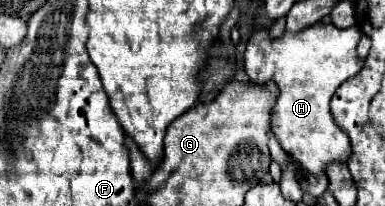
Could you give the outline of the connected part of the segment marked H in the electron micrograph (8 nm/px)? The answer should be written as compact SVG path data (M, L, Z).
M317 23L299 33L285 33L281 39L271 39L259 29L247 42L243 67L253 83L273 81L279 89L271 111L271 129L281 147L297 159L297 163L317 175L331 161L345 163L351 155L349 137L337 127L331 117L329 101L337 87L361 71L363 61L357 57L361 31L357 27L339 29L333 23Z

